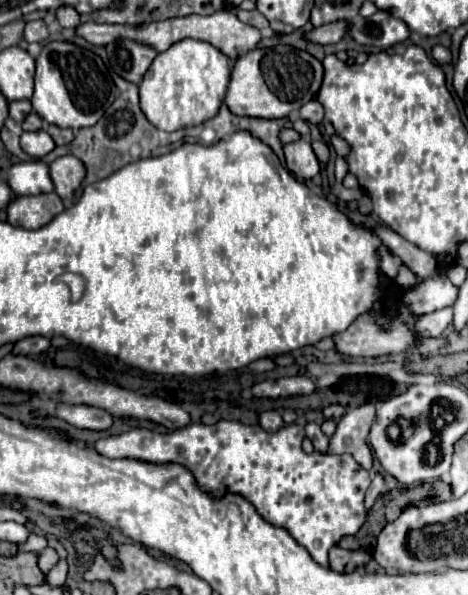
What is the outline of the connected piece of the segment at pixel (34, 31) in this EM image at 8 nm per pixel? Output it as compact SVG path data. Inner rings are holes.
M42 19L38 21L28 21L26 23L26 29L24 29L24 39L28 43L40 43L44 39L48 39L48 29L46 29L46 23Z

